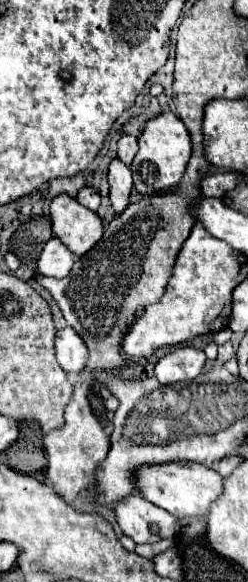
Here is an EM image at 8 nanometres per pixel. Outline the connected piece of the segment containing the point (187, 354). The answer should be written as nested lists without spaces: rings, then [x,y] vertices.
[[[182,346],[160,358],[154,366],[154,374],[160,380],[160,384],[176,384],[196,378],[202,372],[204,364],[206,356],[202,350]]]

